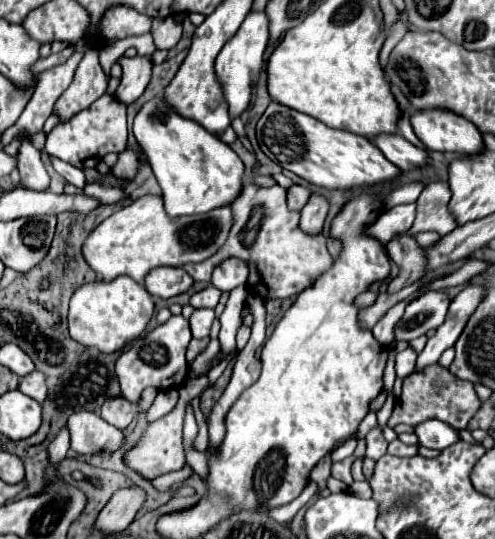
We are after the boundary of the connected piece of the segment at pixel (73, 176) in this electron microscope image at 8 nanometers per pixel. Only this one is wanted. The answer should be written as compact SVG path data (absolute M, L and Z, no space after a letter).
M51 158L51 162L53 162L53 168L55 168L67 182L71 182L73 186L77 186L79 190L83 190L83 188L87 186L87 178L85 178L83 170L73 168L73 166L65 164L65 162L57 162L57 158Z

